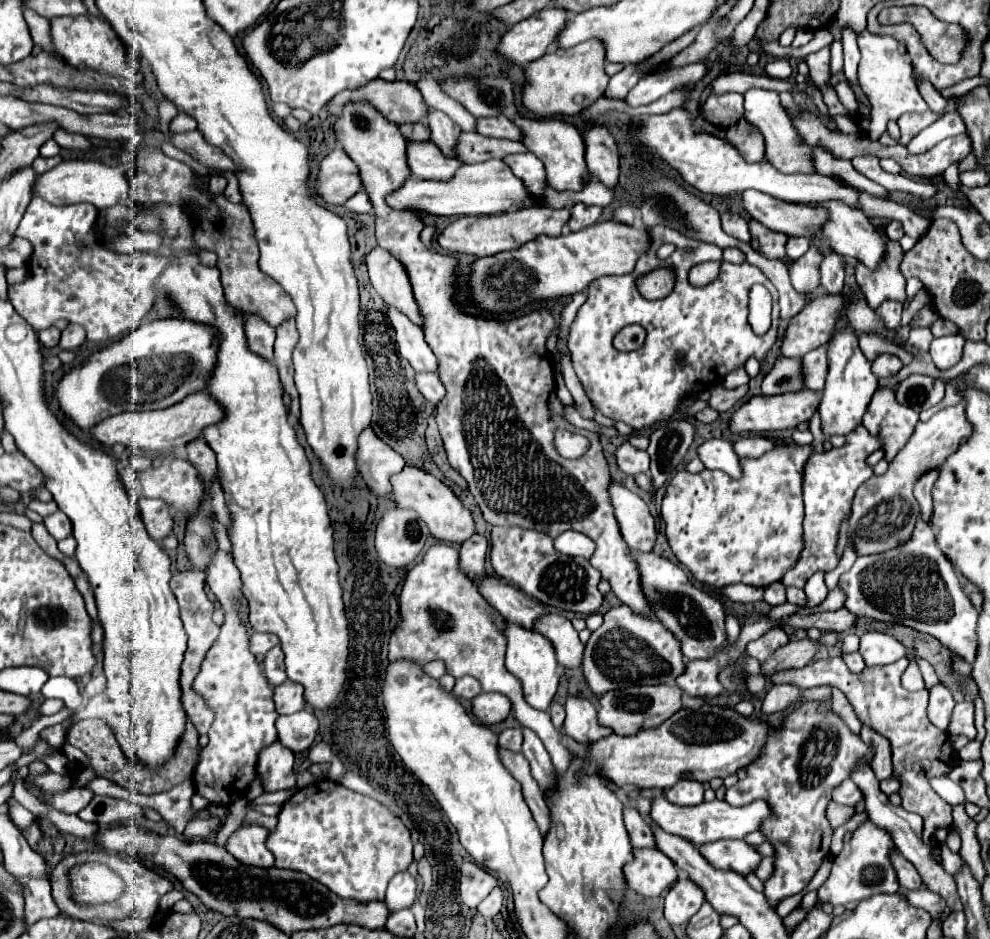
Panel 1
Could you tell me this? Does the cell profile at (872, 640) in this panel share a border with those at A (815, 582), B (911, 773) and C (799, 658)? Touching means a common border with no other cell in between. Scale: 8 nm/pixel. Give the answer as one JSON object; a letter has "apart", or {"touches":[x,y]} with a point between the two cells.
{"A":"apart","B":{"touches":[887,663]},"C":"apart"}

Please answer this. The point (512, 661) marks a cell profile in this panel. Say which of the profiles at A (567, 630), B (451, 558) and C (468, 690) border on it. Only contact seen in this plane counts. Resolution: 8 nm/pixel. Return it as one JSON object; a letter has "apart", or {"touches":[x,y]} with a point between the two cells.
{"A":{"touches":[550,643]},"B":{"touches":[515,675]},"C":"apart"}

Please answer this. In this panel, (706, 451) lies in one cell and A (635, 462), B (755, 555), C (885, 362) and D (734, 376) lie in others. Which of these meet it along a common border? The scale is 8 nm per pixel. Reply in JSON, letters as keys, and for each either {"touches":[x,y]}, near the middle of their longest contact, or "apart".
{"A":"apart","B":{"touches":[727,473]},"C":"apart","D":"apart"}

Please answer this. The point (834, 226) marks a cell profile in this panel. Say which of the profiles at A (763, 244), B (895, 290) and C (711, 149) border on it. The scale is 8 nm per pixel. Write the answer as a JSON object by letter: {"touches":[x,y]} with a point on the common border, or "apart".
{"A":"apart","B":{"touches":[879,263]},"C":{"touches":[834,199]}}

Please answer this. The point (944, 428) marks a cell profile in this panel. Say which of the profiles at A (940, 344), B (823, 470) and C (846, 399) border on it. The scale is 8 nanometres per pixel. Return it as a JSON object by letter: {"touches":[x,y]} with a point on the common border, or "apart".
{"A":"apart","B":{"touches":[856,490]},"C":"apart"}

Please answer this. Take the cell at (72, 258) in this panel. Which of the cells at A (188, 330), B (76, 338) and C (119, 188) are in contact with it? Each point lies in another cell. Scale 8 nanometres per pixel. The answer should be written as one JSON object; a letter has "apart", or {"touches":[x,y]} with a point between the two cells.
{"A":{"touches":[124,334]},"B":{"touches":[82,327]},"C":{"touches":[66,204]}}

